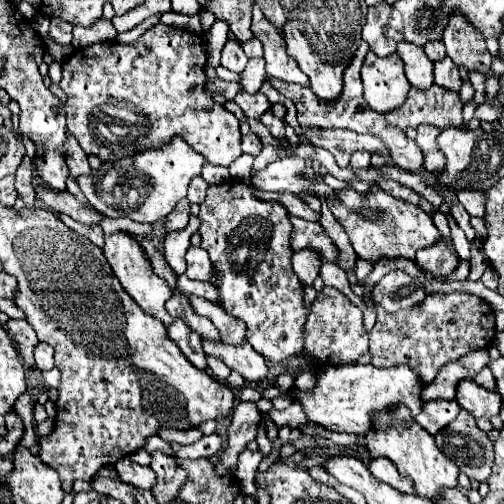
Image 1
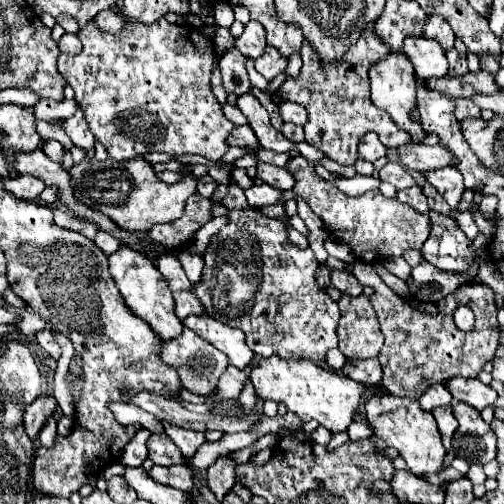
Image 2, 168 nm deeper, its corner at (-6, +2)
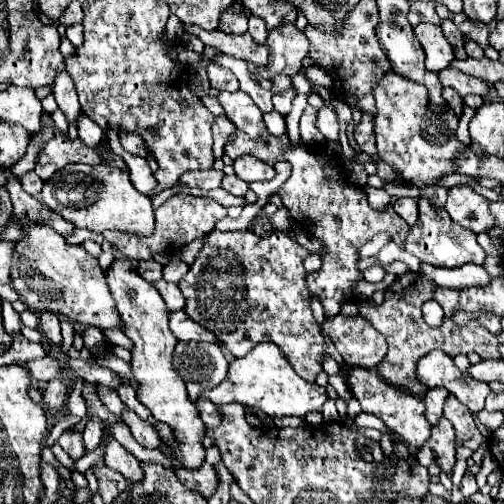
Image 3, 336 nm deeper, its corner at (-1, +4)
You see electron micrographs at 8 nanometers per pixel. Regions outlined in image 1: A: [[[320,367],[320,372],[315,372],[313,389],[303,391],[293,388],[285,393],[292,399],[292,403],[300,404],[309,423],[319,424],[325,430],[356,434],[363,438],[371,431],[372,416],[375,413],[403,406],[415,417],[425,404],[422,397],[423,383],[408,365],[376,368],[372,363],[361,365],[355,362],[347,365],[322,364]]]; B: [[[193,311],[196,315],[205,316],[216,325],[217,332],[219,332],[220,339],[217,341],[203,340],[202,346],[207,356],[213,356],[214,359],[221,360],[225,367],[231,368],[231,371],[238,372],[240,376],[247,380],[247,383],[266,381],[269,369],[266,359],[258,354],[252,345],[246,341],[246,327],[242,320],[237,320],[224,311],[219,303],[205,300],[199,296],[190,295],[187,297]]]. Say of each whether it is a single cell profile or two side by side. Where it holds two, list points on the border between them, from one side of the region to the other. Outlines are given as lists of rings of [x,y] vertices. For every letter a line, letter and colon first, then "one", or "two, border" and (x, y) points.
A: one
B: two, border (218, 340), (231, 344), (245, 341)

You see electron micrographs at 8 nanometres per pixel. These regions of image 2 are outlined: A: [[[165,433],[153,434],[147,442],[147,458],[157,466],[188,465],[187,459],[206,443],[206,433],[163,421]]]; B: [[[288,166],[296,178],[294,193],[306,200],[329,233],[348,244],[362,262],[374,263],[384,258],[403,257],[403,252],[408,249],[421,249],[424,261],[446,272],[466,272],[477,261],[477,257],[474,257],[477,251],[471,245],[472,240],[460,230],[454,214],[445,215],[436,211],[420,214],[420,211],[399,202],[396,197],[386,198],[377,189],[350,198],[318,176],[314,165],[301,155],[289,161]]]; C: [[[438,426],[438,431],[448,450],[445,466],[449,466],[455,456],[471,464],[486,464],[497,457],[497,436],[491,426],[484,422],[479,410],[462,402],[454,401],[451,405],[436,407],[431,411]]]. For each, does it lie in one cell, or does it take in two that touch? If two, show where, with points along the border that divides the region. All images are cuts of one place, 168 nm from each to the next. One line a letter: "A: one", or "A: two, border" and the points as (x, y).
A: two, border (164, 433), (175, 445), (187, 458)
B: two, border (429, 213), (431, 223), (429, 236), (423, 242), (421, 248)
C: two, border (452, 404), (453, 413), (458, 422), (450, 441), (455, 455)

